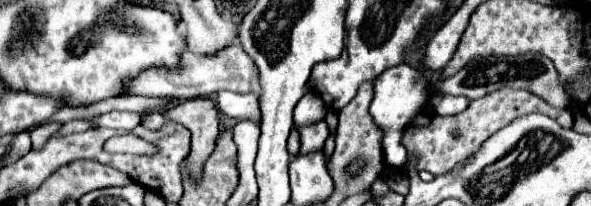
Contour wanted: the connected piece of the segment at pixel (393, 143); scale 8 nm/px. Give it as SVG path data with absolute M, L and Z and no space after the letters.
M407 64L393 66L375 78L375 96L369 106L369 112L371 112L373 120L385 130L385 134L383 134L383 152L385 154L383 156L385 156L387 166L399 170L405 164L407 150L401 144L401 132L407 124L411 124L411 112L419 112L421 102L425 102L427 96L429 96L429 78Z

